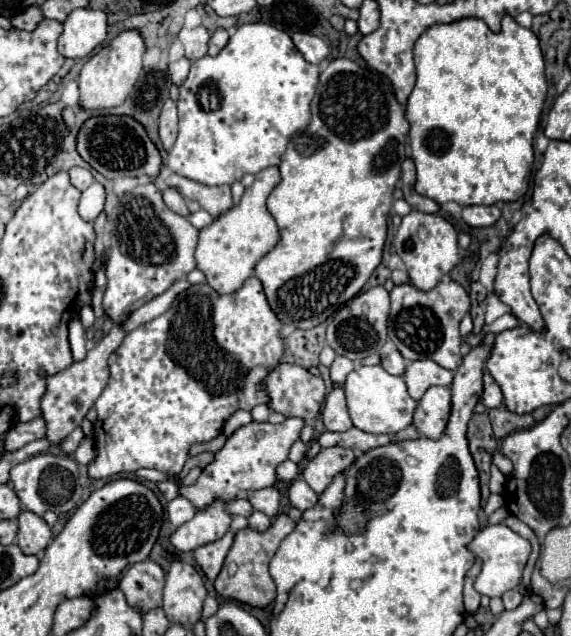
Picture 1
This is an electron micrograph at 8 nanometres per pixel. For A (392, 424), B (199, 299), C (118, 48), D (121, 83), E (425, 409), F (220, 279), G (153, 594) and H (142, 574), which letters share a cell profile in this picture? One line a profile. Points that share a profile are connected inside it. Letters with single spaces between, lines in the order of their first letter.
A
B
C D
E
F
G H

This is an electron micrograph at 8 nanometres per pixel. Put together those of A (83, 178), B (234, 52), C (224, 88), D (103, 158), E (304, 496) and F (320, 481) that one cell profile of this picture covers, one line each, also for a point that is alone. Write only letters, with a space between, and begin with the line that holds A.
A
B C
D
E
F

